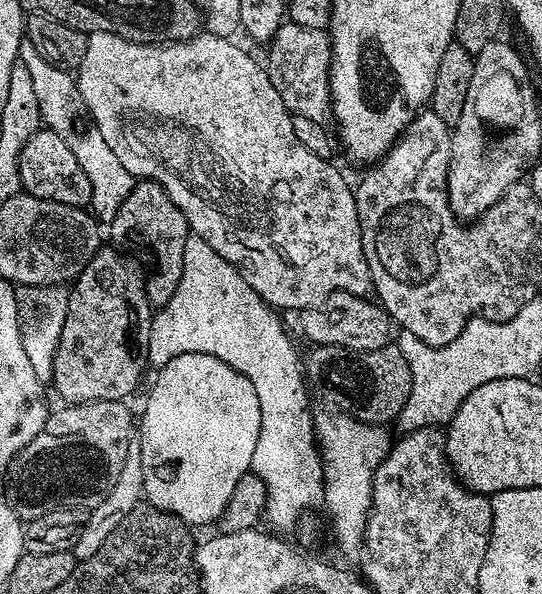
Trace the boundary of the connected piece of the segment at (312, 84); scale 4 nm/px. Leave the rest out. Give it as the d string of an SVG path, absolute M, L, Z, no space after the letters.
M284 21L270 39L267 48L267 76L269 81L273 81L273 89L277 89L288 111L292 116L309 117L312 121L326 124L332 118L330 34Z

